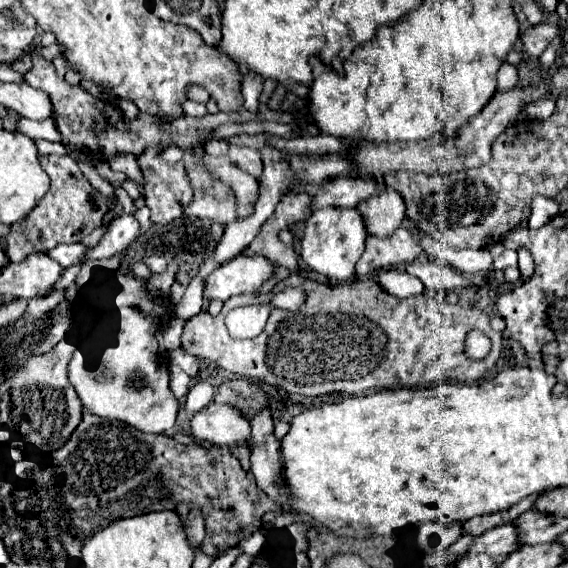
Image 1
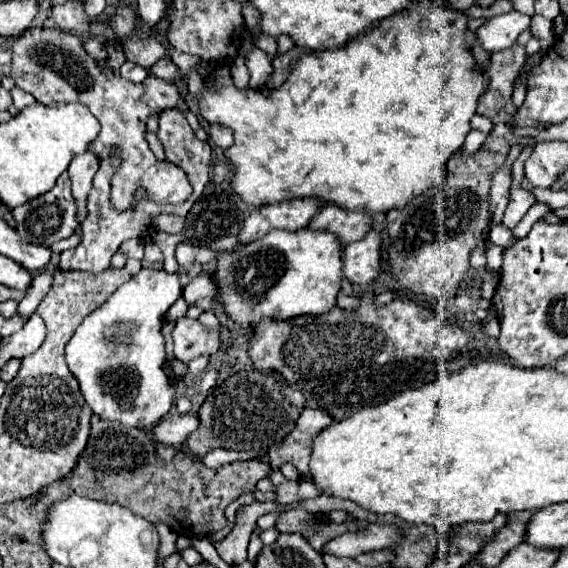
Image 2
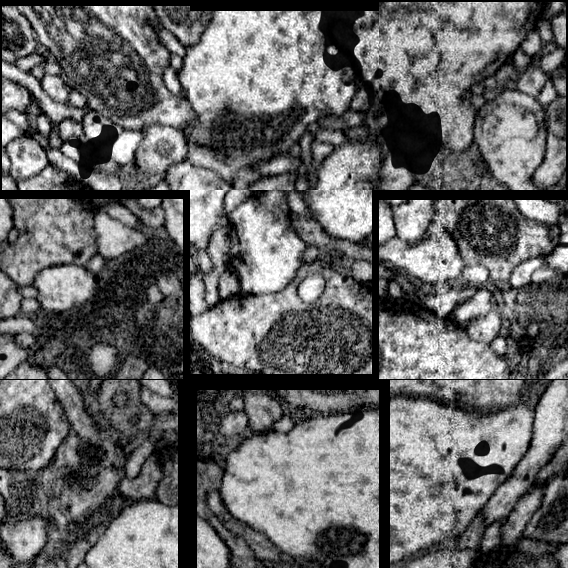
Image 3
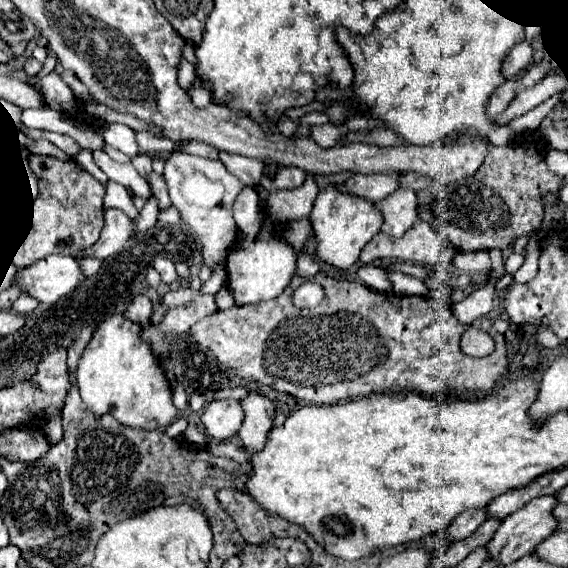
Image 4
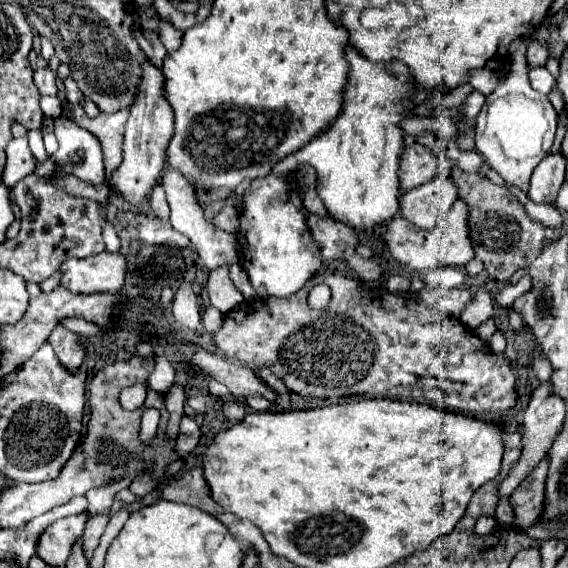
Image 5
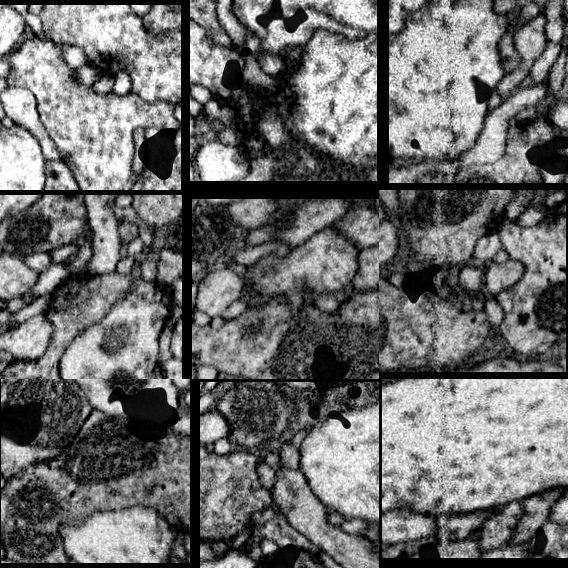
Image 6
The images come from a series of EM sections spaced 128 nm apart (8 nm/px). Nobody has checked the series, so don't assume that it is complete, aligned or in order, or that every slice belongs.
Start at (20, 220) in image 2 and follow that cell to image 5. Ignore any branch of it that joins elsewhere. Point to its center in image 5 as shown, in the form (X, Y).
(56, 227)

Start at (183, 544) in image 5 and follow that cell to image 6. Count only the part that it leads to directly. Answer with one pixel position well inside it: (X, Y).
(122, 552)

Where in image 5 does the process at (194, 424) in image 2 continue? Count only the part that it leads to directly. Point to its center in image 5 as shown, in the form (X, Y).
(233, 410)

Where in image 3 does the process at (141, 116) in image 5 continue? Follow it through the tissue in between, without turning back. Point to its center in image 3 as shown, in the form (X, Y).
(164, 147)

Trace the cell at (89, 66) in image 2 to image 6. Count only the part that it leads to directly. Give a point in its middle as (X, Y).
(96, 132)

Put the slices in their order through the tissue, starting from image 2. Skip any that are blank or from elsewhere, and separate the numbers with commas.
2, 6, 1, 4, 3, 5

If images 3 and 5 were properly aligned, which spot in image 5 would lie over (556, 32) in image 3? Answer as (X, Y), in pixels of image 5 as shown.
(558, 31)

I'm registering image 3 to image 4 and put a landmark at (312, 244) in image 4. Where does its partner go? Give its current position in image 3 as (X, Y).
(305, 239)

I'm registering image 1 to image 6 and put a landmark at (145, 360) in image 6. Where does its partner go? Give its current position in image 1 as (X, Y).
(153, 355)

